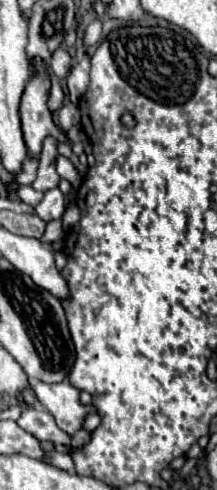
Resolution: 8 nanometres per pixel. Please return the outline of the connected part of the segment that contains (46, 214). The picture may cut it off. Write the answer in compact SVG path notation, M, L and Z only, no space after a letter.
M54 188L54 190L48 190L48 192L44 194L44 200L36 206L36 214L38 214L44 222L50 222L50 220L62 218L64 208L66 208L64 196L62 196L62 192L60 192L58 188Z

